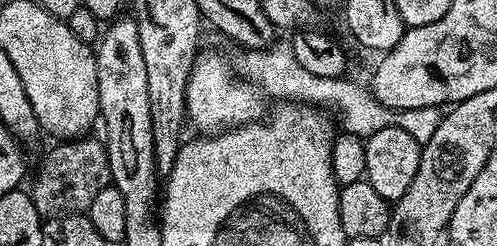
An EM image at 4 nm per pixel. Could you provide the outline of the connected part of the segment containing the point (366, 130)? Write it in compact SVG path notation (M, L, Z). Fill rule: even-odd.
M278 40L273 46L264 50L248 50L241 55L238 66L241 77L247 82L253 82L259 87L263 95L278 98L274 100L287 100L292 104L305 104L325 108L327 111L335 110L342 121L341 129L348 134L354 134L360 139L371 138L380 128L395 126L404 128L412 140L423 143L432 140L432 132L440 124L443 111L439 107L408 108L407 110L391 110L373 97L371 91L358 82L349 82L349 77L329 78L316 76L307 72L296 61L296 52L292 52L289 41Z

